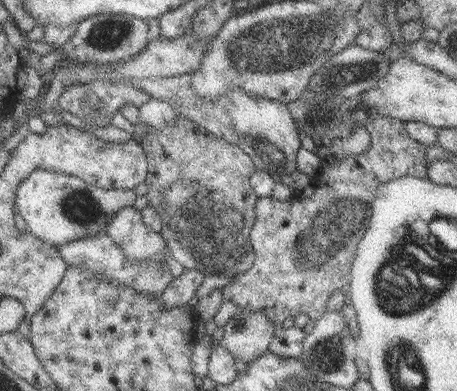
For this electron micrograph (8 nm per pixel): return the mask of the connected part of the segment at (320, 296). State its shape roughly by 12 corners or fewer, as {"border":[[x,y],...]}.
{"border":[[405,121],[324,164],[311,197],[258,198],[222,297],[276,327],[346,290],[383,184],[428,178]]}

